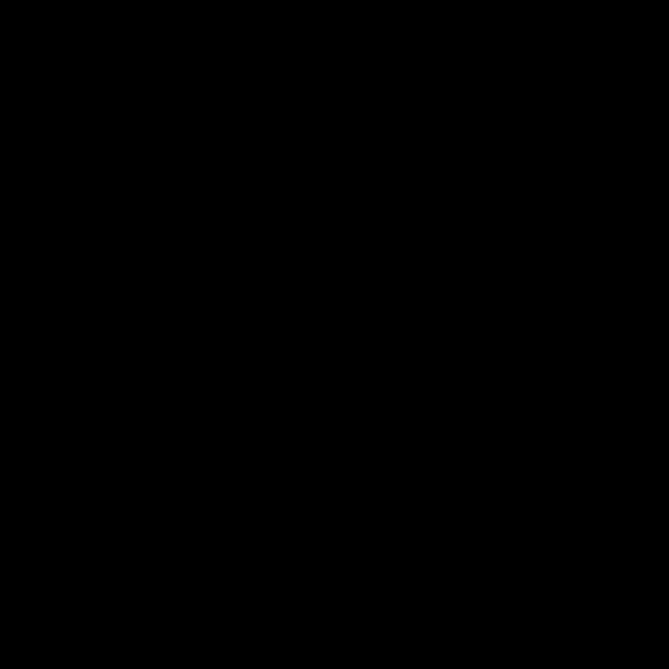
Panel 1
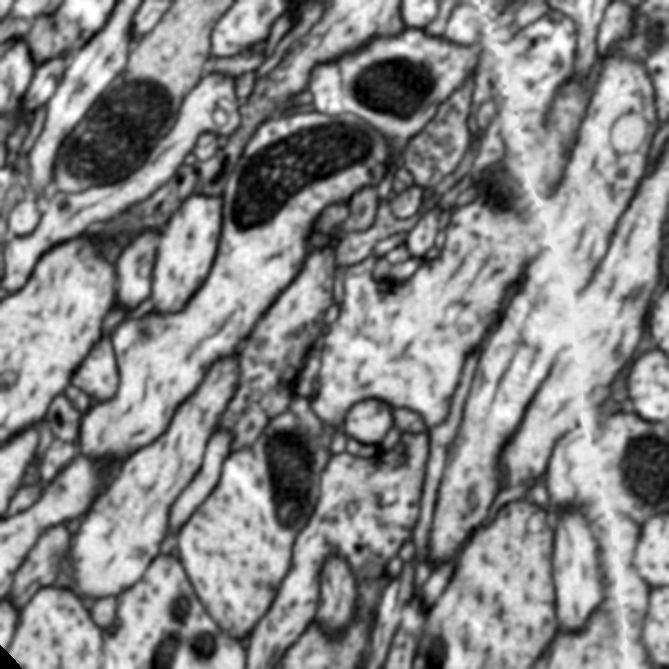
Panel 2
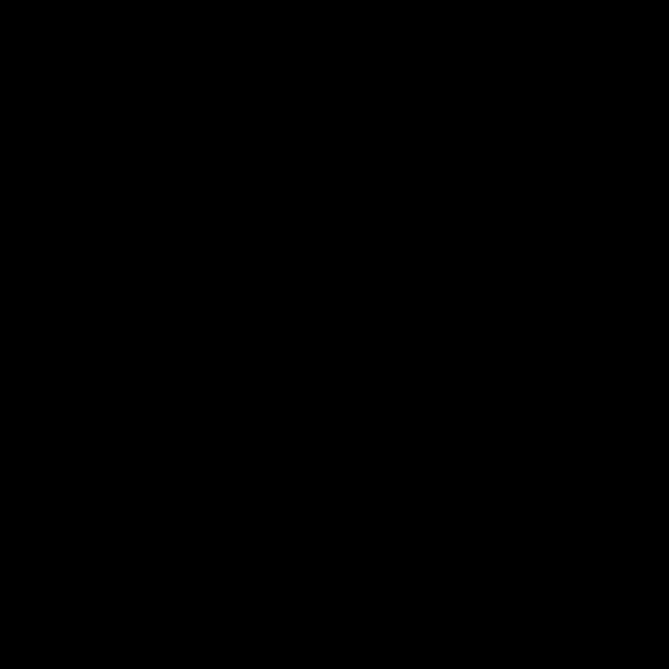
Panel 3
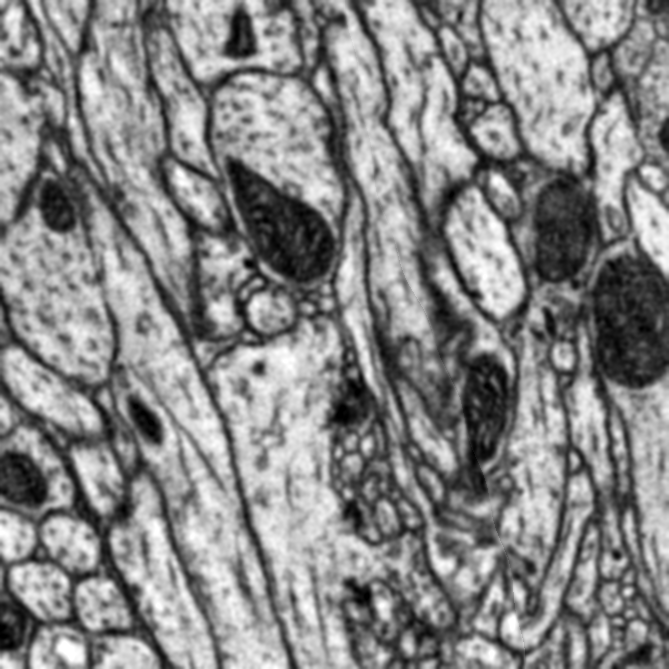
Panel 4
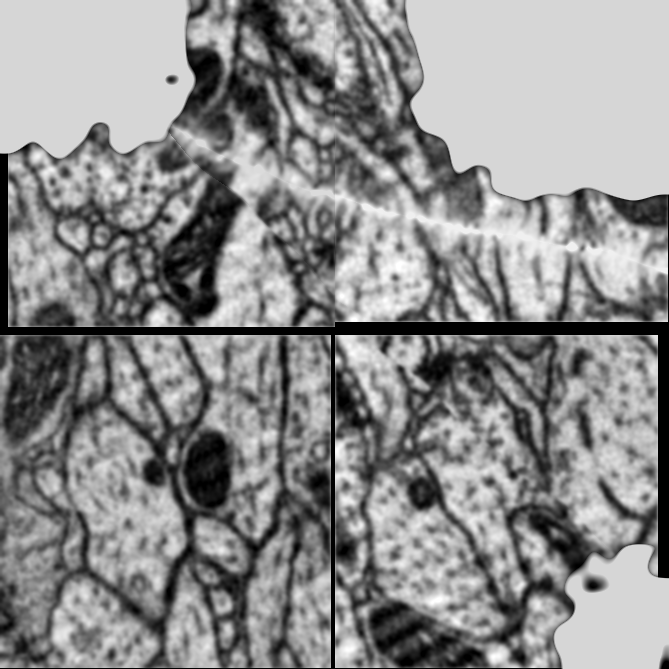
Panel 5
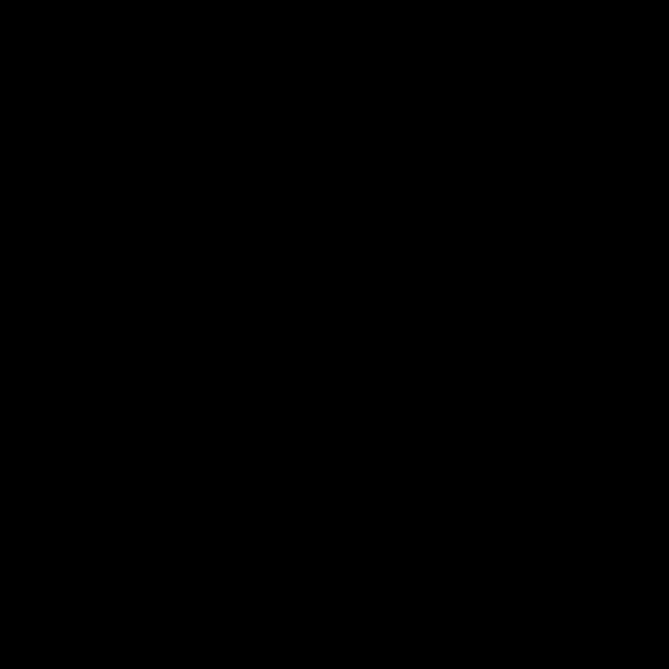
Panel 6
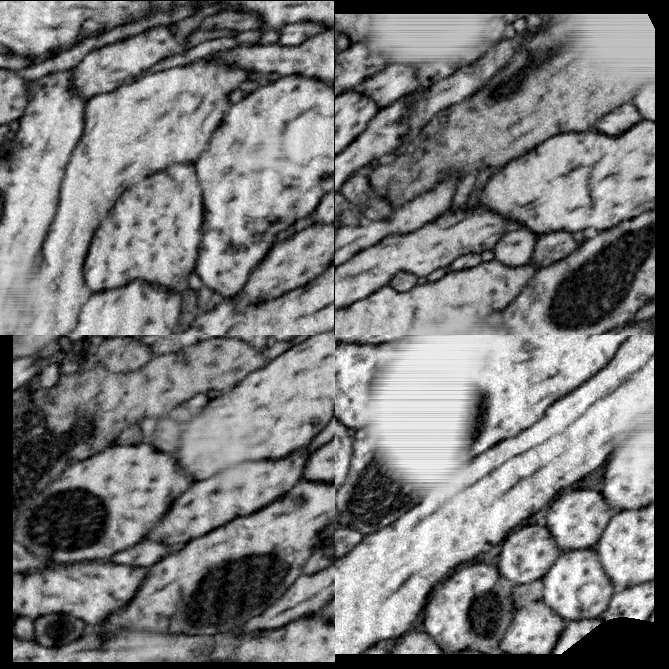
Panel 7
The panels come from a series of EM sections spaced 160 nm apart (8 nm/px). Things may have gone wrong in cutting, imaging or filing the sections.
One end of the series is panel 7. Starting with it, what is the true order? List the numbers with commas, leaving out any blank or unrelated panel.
7, 5, 2, 4

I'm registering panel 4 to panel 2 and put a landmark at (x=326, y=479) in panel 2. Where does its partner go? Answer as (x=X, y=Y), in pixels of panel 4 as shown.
(x=250, y=245)

